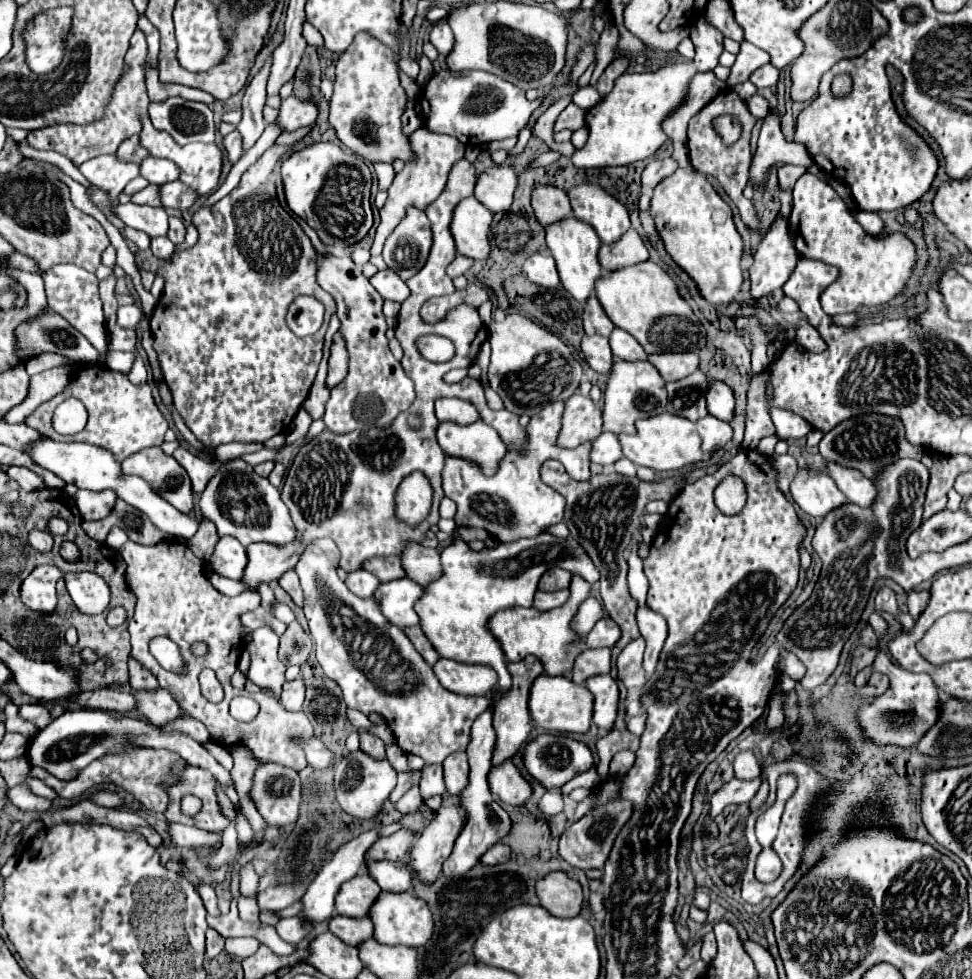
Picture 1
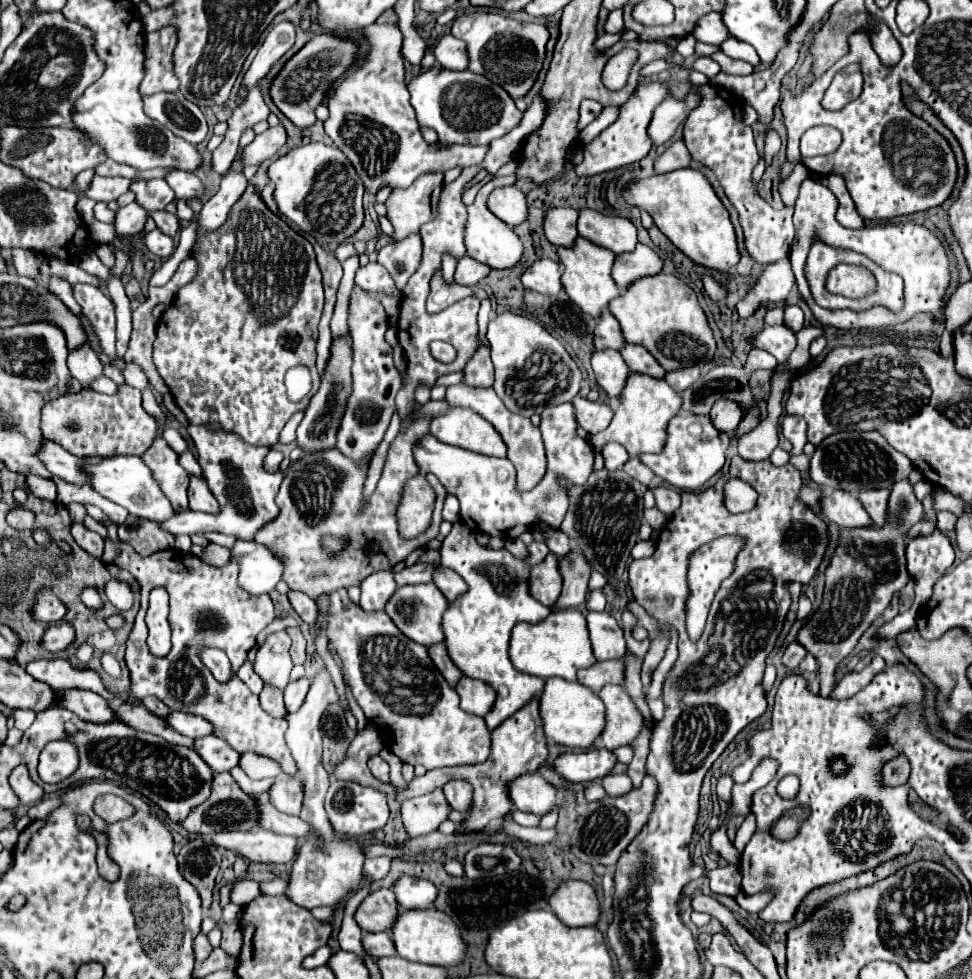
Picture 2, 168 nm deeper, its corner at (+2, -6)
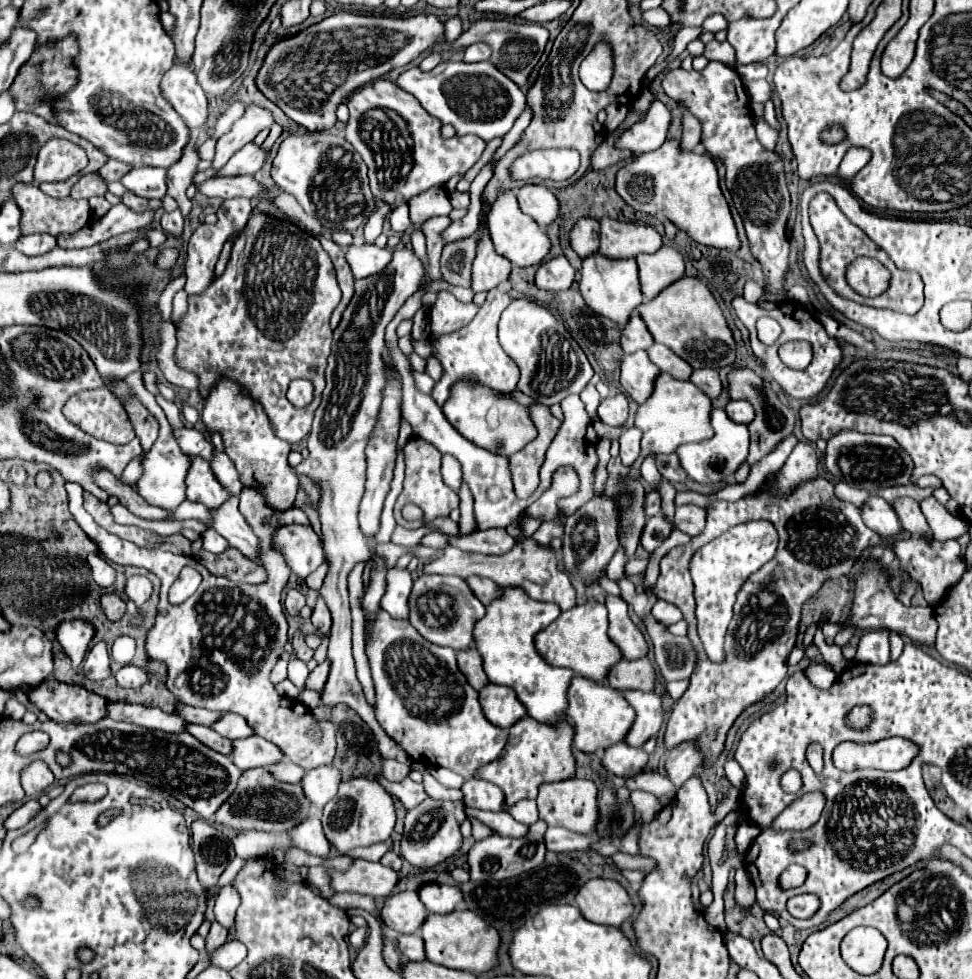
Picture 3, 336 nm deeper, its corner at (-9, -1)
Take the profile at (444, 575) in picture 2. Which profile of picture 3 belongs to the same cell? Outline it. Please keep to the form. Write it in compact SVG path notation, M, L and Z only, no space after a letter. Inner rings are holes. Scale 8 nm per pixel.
M475 576L475 578L467 578L465 582L467 582L467 586L471 586L473 594L475 594L485 606L499 596L499 586L497 586L495 582L491 582L489 578L479 578L479 576Z

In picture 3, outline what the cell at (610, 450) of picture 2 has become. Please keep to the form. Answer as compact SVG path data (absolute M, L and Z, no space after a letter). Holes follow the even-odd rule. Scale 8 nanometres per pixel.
M627 428L621 438L619 438L619 456L625 466L631 466L637 456L639 456L639 440L641 440L641 430L639 428Z

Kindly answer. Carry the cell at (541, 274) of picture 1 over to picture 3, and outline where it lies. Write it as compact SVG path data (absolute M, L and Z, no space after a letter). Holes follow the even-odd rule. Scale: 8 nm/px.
M557 256L557 258L543 262L537 268L535 286L541 290L549 290L549 292L569 290L573 284L573 276L575 276L575 270L569 264L569 260L563 256Z

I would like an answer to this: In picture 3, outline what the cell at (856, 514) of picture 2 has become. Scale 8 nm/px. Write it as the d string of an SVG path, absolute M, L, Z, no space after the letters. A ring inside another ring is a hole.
M869 496L869 500L865 500L865 504L861 508L861 518L881 538L895 536L903 530L891 504L885 502L881 496Z

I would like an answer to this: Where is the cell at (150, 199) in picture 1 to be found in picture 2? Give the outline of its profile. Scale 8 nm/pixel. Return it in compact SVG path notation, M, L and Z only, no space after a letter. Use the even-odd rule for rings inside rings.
M132 201L130 205L120 207L116 211L114 231L116 235L138 235L142 233L146 219L148 219L148 213L136 201Z

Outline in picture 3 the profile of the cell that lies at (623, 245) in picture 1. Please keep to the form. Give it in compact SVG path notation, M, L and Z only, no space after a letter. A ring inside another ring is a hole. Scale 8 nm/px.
M661 246L655 254L639 254L637 266L645 302L685 274L683 256L671 246Z

